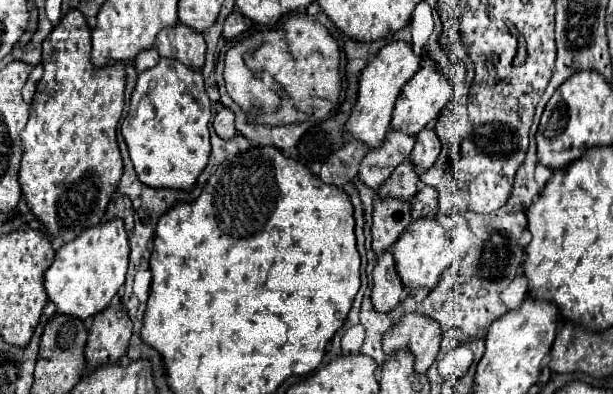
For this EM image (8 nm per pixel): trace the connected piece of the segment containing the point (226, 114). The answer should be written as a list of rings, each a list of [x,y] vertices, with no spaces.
[[[220,109],[214,117],[214,131],[218,133],[218,137],[222,139],[232,139],[236,135],[236,127],[234,127],[234,113],[230,109]]]

